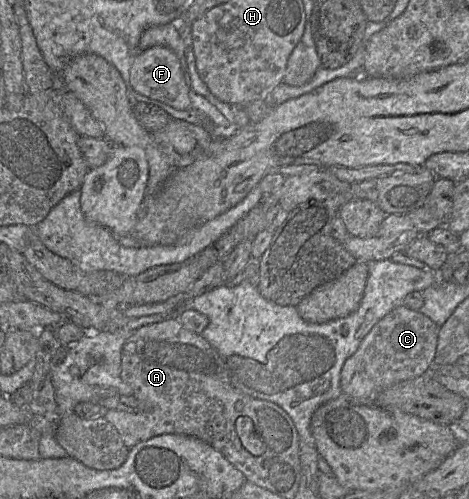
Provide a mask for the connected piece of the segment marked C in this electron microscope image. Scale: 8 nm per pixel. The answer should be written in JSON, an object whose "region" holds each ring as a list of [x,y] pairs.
{"region":[[[405,305],[396,307],[373,326],[356,352],[344,362],[340,375],[342,393],[357,399],[370,399],[401,381],[429,372],[437,340],[438,326],[429,317]]]}

